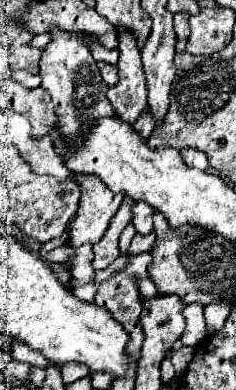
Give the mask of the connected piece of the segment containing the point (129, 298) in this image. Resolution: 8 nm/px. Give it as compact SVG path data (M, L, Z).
M142 253L136 257L130 257L130 263L124 271L118 271L116 275L112 275L110 279L100 283L100 289L96 293L96 305L108 309L112 313L112 317L128 331L130 341L128 341L128 357L140 357L140 347L144 341L144 333L140 327L140 313L142 313L142 301L140 301L140 293L138 293L138 285L136 285L136 277L148 277L148 263L152 261L150 253Z

